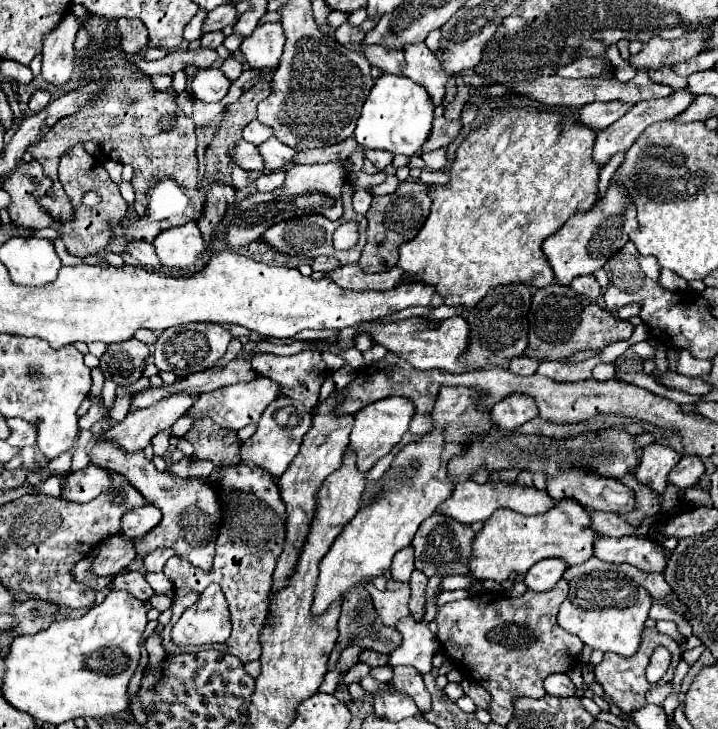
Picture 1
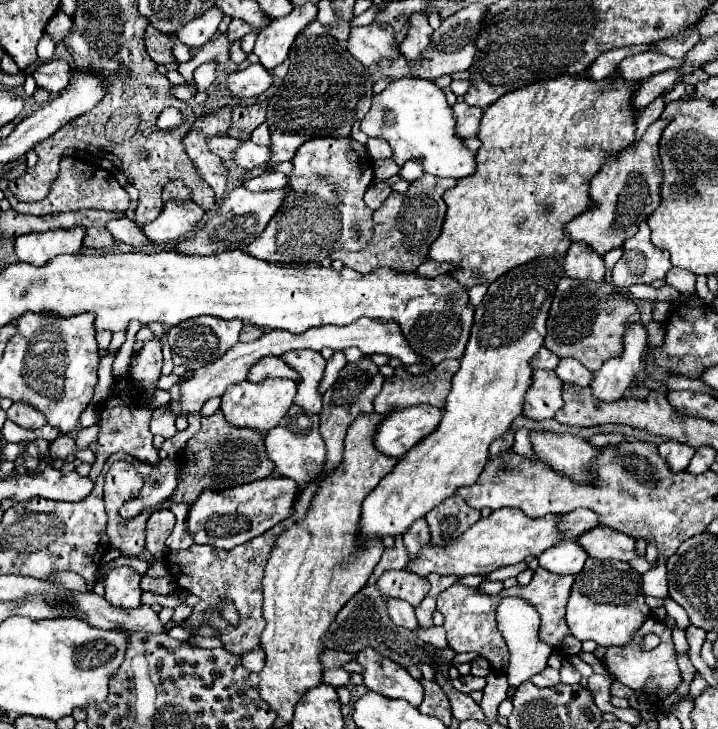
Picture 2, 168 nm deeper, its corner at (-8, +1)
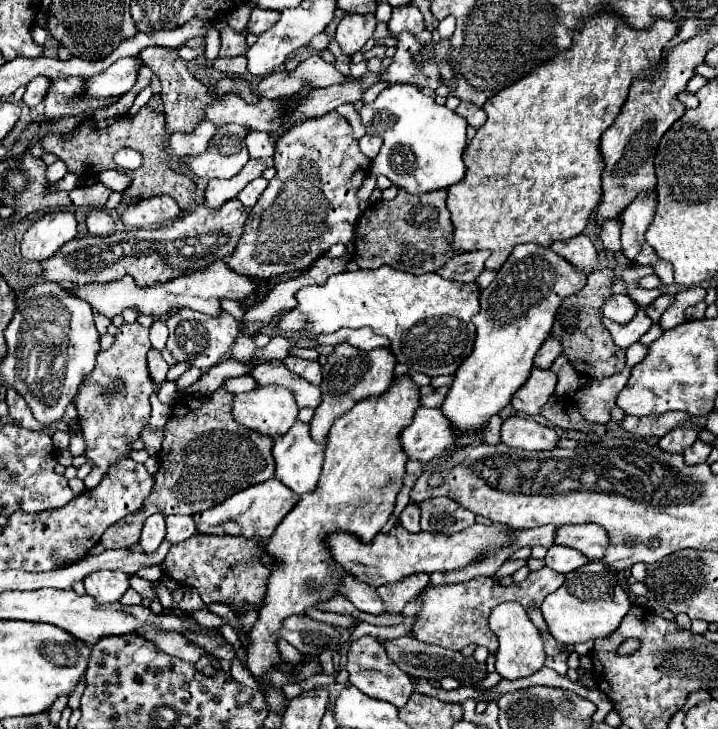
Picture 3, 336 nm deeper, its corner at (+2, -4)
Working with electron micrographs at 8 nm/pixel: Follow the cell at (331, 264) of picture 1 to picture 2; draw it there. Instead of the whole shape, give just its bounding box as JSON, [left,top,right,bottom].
[330,174,455,273]

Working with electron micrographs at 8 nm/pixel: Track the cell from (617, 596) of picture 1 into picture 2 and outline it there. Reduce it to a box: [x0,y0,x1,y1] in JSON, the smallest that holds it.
[565,558,649,648]

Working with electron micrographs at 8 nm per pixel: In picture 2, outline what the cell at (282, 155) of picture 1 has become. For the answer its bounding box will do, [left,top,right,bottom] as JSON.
[233,140,271,170]

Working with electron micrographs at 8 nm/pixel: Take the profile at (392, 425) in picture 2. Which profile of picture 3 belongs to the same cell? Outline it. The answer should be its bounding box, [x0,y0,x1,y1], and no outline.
[399,407,481,463]

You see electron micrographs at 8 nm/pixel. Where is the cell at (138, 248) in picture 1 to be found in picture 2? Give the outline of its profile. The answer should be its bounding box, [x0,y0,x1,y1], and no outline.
[107,218,149,250]

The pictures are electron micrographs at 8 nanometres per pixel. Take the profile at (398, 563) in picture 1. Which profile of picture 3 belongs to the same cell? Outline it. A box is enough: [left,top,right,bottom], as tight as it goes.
[401,503,419,533]

